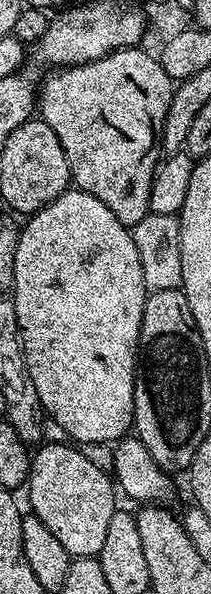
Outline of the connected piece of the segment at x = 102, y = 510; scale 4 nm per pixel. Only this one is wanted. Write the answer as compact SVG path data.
M69 442L42 443L36 451L29 462L27 481L32 515L37 516L55 538L59 538L63 550L67 550L70 557L100 557L103 542L107 539L107 526L119 508L119 496L110 473L95 466L84 457L80 447Z

